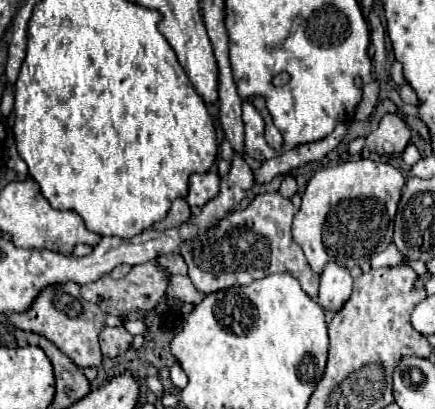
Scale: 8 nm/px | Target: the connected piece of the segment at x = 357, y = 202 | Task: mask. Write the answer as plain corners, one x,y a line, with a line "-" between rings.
371,159
345,161
335,167
327,167
313,173
303,193
299,213
293,219
293,241
303,249
309,261
309,267
315,273
321,273
325,263
335,261
351,269
353,265
369,263
375,255
379,255
393,239
393,221
395,221
397,203
399,203
403,185
405,185
405,177
401,175
399,169
395,169
389,163
371,161

